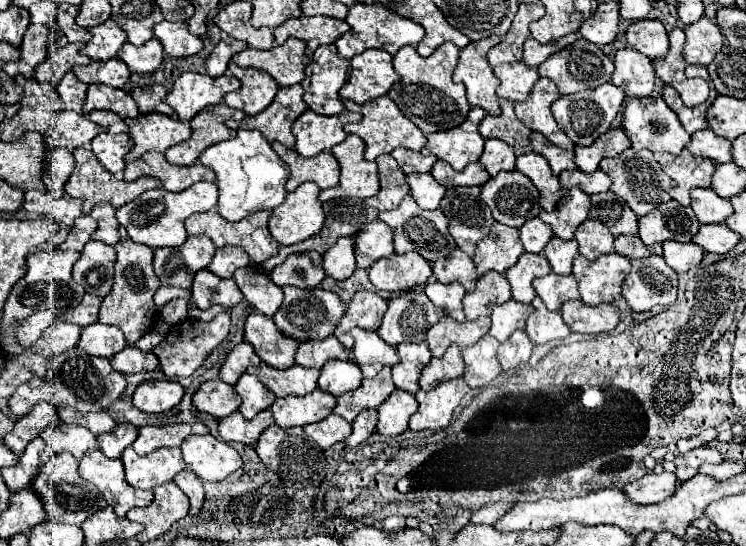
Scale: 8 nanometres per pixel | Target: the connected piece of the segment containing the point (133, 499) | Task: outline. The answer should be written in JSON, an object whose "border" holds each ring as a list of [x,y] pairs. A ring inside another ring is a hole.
{"border":[[[101,450],[87,452],[79,460],[79,474],[93,482],[117,516],[125,516],[135,506],[147,506],[153,500],[151,490],[139,490],[127,484],[119,458],[107,458]]]}

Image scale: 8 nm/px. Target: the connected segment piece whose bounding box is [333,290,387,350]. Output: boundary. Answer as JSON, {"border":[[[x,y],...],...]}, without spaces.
{"border":[[[359,290],[355,292],[355,296],[351,298],[351,302],[347,304],[345,316],[339,320],[339,324],[335,326],[335,338],[345,346],[345,348],[353,348],[353,336],[351,336],[351,328],[363,328],[363,330],[377,330],[381,324],[381,318],[387,310],[387,300],[383,300],[379,294],[375,292],[367,292],[367,290]]]}

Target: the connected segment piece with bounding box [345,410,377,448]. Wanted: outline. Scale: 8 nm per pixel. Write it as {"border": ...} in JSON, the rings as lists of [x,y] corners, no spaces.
{"border":[[[363,410],[363,412],[359,412],[357,418],[353,420],[353,432],[345,440],[345,444],[353,448],[353,446],[365,442],[375,432],[375,426],[377,426],[377,410]]]}

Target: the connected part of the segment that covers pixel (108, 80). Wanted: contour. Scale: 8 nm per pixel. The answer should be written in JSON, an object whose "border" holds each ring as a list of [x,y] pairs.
{"border":[[[111,58],[107,62],[93,60],[87,66],[75,66],[73,72],[85,84],[107,84],[113,88],[123,88],[129,80],[129,68],[119,58]]]}

